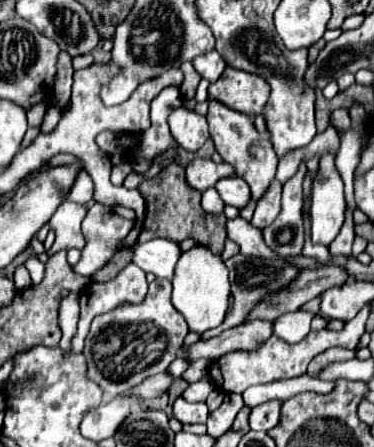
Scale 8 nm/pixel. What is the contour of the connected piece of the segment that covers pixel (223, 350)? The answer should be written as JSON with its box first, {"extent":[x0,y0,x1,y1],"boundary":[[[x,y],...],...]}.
{"extent":[184,320,272,362],"boundary":[[[254,320],[254,322],[244,322],[236,328],[224,330],[220,336],[214,336],[210,340],[200,340],[190,346],[184,356],[194,362],[198,358],[210,358],[218,360],[220,356],[234,352],[234,350],[254,350],[260,348],[268,338],[272,336],[272,322],[264,320]]]}

